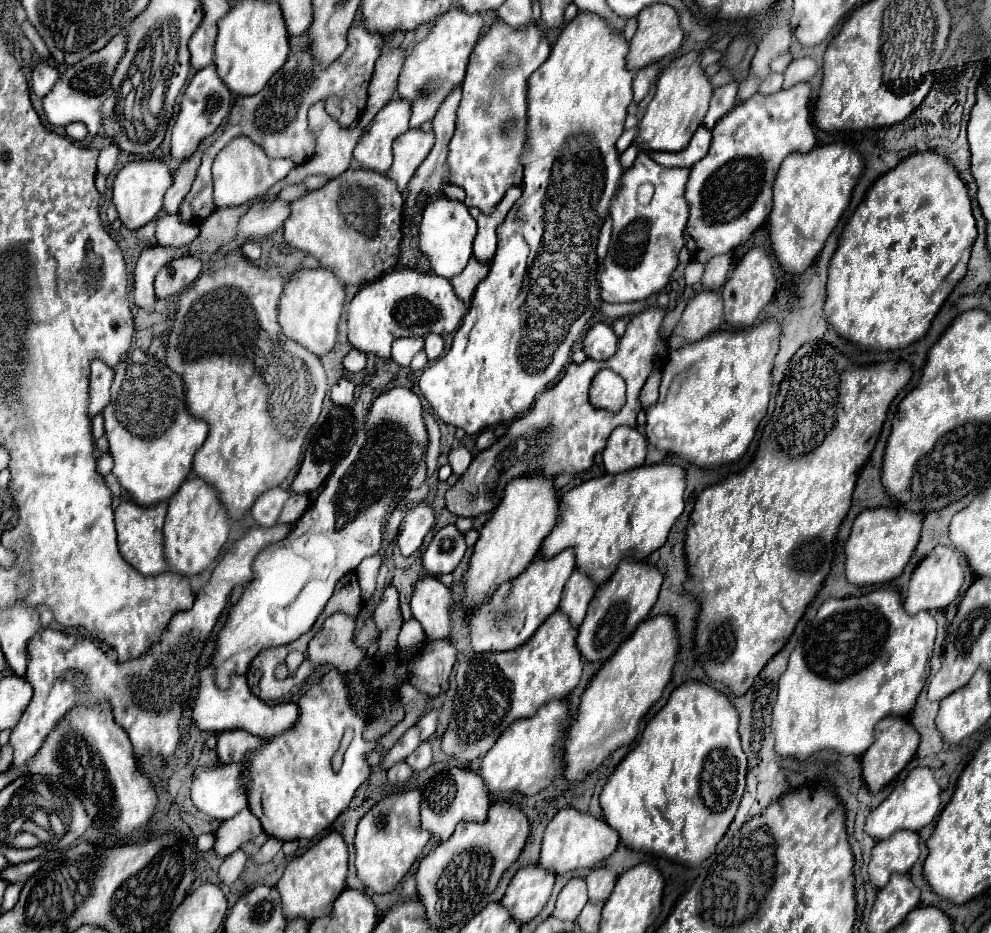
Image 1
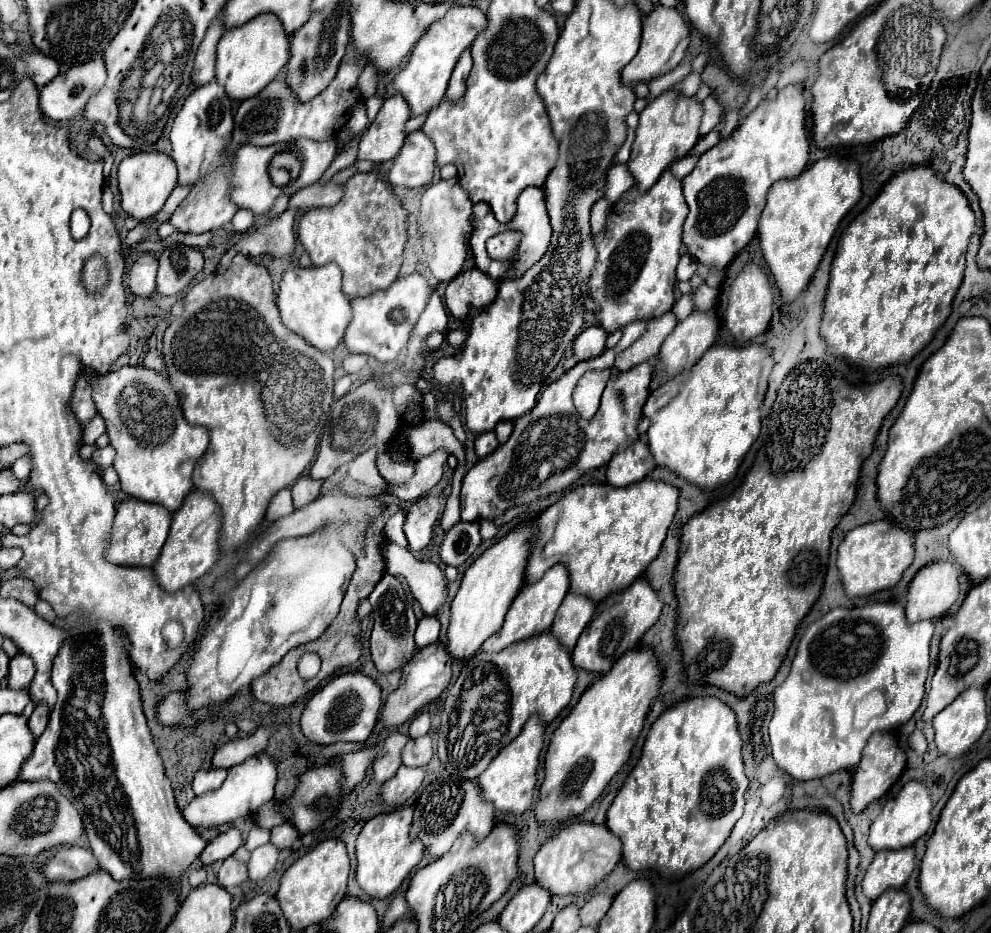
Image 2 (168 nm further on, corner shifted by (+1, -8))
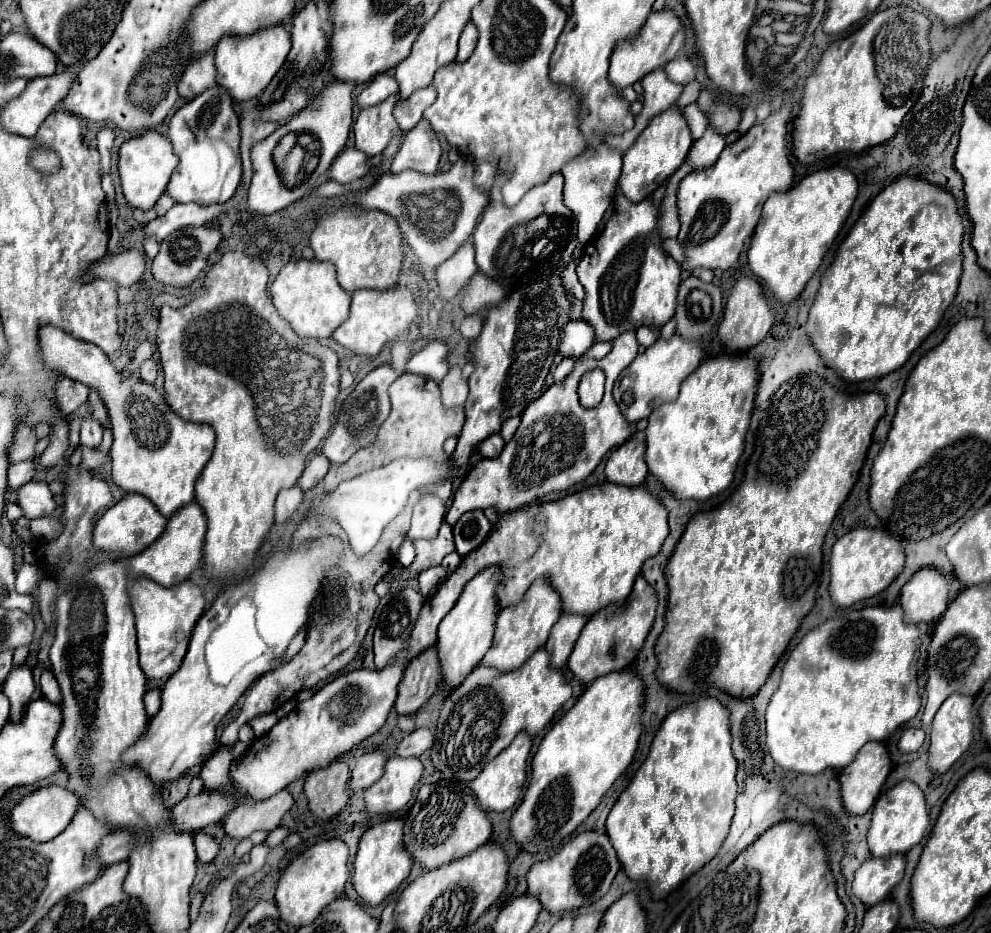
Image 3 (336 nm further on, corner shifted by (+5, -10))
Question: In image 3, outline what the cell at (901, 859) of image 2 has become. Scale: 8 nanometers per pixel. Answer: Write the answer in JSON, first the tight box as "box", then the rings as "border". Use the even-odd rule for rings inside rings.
{"box":[852,854,906,908],"border":[[[894,854],[890,858],[868,858],[852,882],[852,892],[866,904],[866,908],[888,898],[890,890],[904,878],[906,858]]]}

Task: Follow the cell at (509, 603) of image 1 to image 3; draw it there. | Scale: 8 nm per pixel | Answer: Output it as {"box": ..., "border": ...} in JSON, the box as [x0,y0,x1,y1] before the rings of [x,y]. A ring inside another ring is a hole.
{"box":[482,580,560,672],"border":[[[544,580],[534,582],[532,588],[526,592],[526,598],[518,606],[500,610],[496,620],[494,644],[482,658],[482,664],[496,668],[500,672],[516,670],[518,666],[522,666],[522,662],[526,662],[526,658],[530,658],[530,654],[534,654],[538,648],[546,644],[546,638],[550,636],[550,630],[554,622],[558,622],[560,614],[560,596],[556,594],[556,590]]]}

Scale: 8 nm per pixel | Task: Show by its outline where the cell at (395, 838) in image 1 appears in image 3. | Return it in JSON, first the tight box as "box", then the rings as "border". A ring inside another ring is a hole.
{"box":[352,818,412,906],"border":[[[390,818],[380,824],[374,824],[368,828],[360,840],[356,862],[354,862],[354,876],[352,884],[358,896],[368,904],[368,906],[378,906],[382,900],[386,900],[410,874],[412,868],[412,856],[404,850],[404,840],[402,840],[402,820],[400,818]]]}

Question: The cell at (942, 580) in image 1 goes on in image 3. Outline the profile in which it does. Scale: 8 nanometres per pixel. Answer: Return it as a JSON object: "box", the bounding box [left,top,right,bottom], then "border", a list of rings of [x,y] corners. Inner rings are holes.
{"box":[900,568,950,622],"border":[[[936,568],[918,570],[900,592],[906,622],[936,622],[950,602],[948,578]]]}

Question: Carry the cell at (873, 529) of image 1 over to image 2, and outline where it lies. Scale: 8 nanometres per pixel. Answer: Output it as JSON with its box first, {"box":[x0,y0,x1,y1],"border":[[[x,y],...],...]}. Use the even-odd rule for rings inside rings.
{"box":[838,520,914,596],"border":[[[888,520],[868,522],[846,534],[838,546],[838,572],[846,596],[868,596],[896,586],[914,558],[914,532],[906,532]]]}

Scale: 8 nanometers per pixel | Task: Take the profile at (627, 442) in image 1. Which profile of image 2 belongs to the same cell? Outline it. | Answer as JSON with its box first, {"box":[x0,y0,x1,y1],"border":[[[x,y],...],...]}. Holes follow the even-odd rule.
{"box":[606,440,656,488],"border":[[[636,440],[630,446],[618,450],[610,458],[606,478],[608,478],[608,484],[622,488],[622,486],[630,486],[630,484],[646,478],[646,474],[654,466],[656,464],[652,460],[648,446],[642,440]]]}

